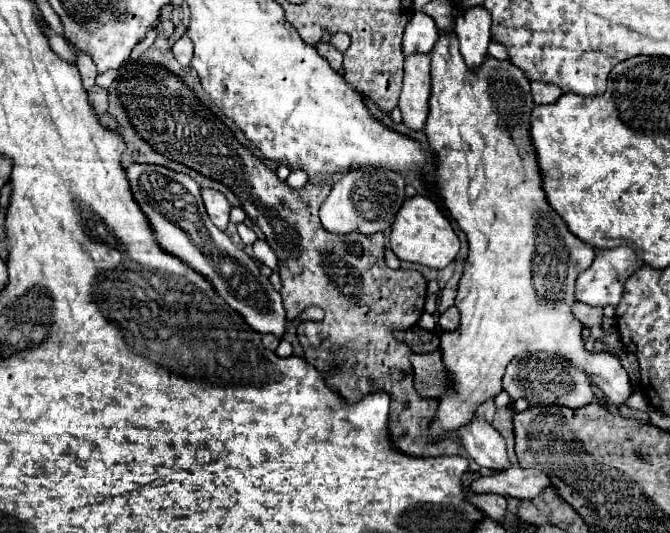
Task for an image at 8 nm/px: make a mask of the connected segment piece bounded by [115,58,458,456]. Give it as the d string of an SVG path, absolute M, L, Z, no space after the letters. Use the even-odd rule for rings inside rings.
M125 60L125 64L119 68L119 82L117 82L117 94L121 100L121 106L125 108L133 128L137 130L137 136L151 144L159 154L167 156L169 160L175 160L191 170L197 170L201 176L213 178L221 184L225 184L241 202L241 208L245 214L263 230L267 244L273 248L273 252L279 258L279 274L281 274L281 296L283 306L287 310L287 318L299 318L305 308L319 306L325 312L325 318L321 322L301 322L297 326L297 338L305 350L305 360L313 364L329 386L341 394L347 404L355 404L355 400L365 398L373 394L375 390L383 390L391 396L391 412L389 412L389 436L393 440L393 446L399 452L409 454L409 448L415 448L419 444L423 448L423 456L455 455L458 445L453 440L443 440L441 444L427 444L427 420L433 418L435 412L435 400L419 398L417 390L413 388L413 368L409 364L411 348L407 344L399 342L395 338L395 332L409 330L415 326L423 314L425 294L427 294L427 282L417 270L391 270L383 260L383 232L377 232L373 236L333 236L331 232L325 232L325 228L319 222L319 206L327 198L331 186L329 184L305 184L301 190L293 190L287 182L279 180L273 170L269 170L257 156L249 152L235 134L225 128L225 124L215 116L203 102L199 102L197 94L183 82L179 76L171 74L165 66L157 62L145 62L145 60ZM349 242L361 242L363 244L363 258L353 258L345 246Z

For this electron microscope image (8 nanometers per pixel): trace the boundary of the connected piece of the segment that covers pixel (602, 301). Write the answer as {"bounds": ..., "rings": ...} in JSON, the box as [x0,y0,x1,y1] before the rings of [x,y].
{"bounds":[575,246,643,306],"rings":[[[617,246],[617,248],[595,248],[595,262],[591,268],[581,272],[581,276],[575,282],[575,296],[579,302],[585,302],[589,306],[615,306],[623,296],[623,282],[643,266],[643,260],[633,252],[629,246]]]}

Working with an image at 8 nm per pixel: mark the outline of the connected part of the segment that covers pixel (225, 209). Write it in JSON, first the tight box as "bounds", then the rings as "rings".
{"bounds":[201,190,231,232],"rings":[[[201,190],[201,196],[203,196],[203,202],[205,202],[205,208],[207,208],[211,222],[219,230],[225,232],[227,224],[229,224],[229,208],[231,208],[227,198],[221,192],[215,192],[215,190]]]}

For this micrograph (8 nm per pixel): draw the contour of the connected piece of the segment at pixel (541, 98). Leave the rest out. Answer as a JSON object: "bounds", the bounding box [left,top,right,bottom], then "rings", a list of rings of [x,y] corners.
{"bounds":[531,82,563,104],"rings":[[[531,82],[531,94],[535,104],[555,104],[559,96],[563,96],[561,88],[549,82]]]}

